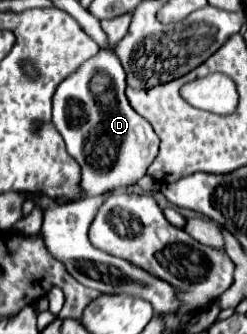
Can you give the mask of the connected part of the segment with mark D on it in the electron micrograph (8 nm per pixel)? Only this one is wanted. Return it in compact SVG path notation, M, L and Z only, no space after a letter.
M101 47L97 55L81 63L75 73L71 73L67 79L59 83L57 93L53 97L51 121L65 139L69 155L81 165L83 197L101 195L113 189L125 189L137 183L145 175L145 169L151 165L159 151L159 137L155 135L153 127L129 105L125 97L125 73L119 59L109 47Z

